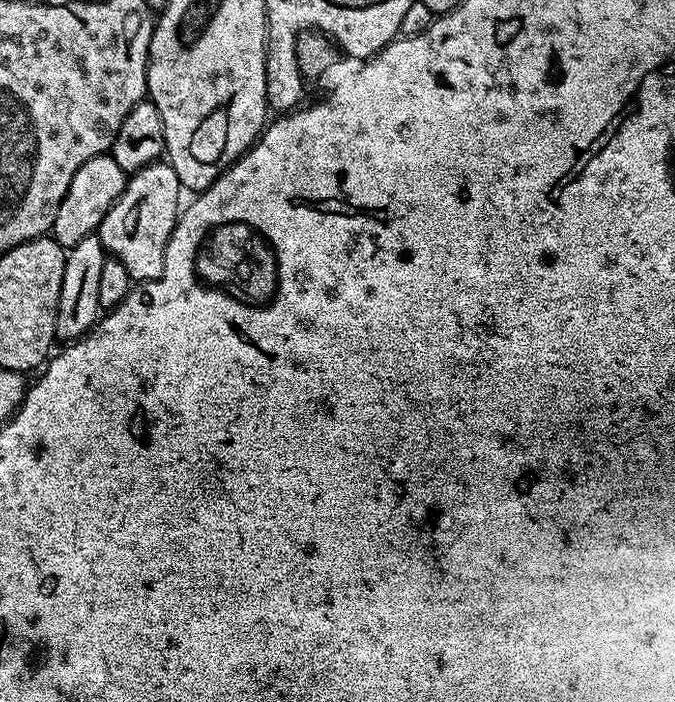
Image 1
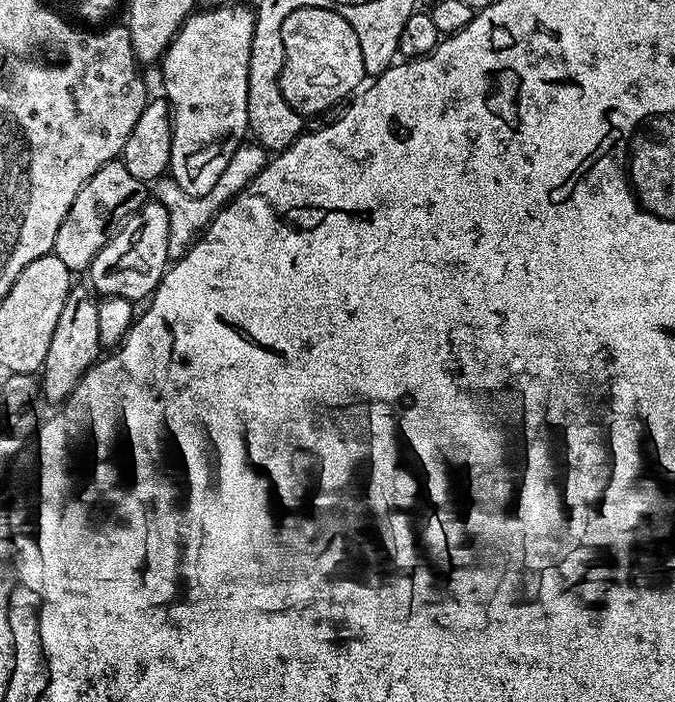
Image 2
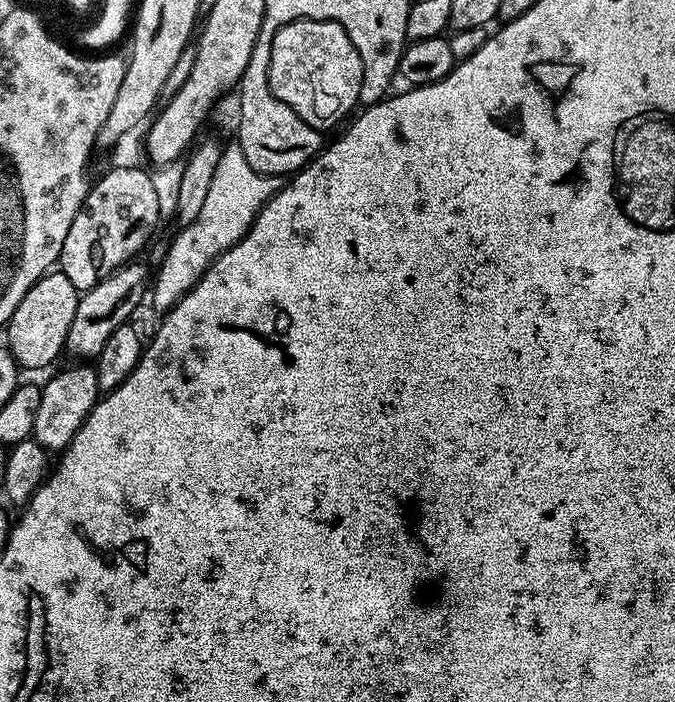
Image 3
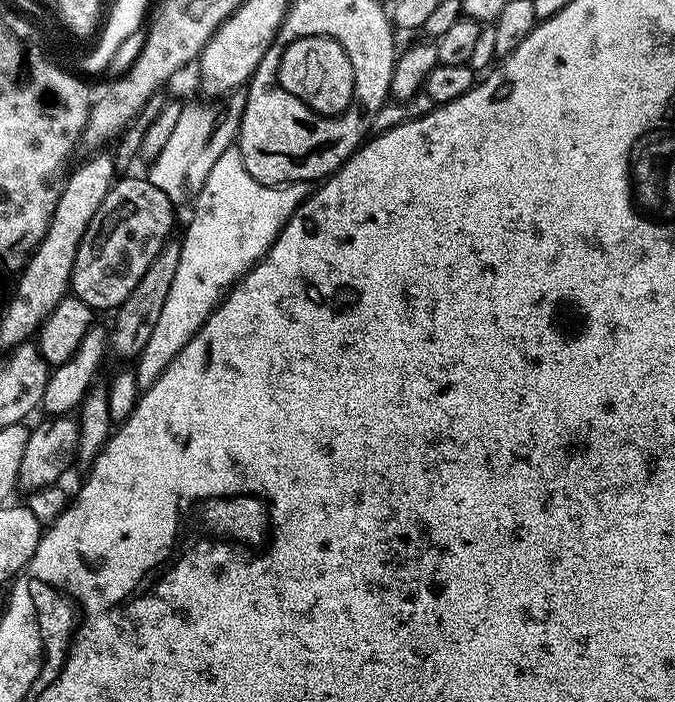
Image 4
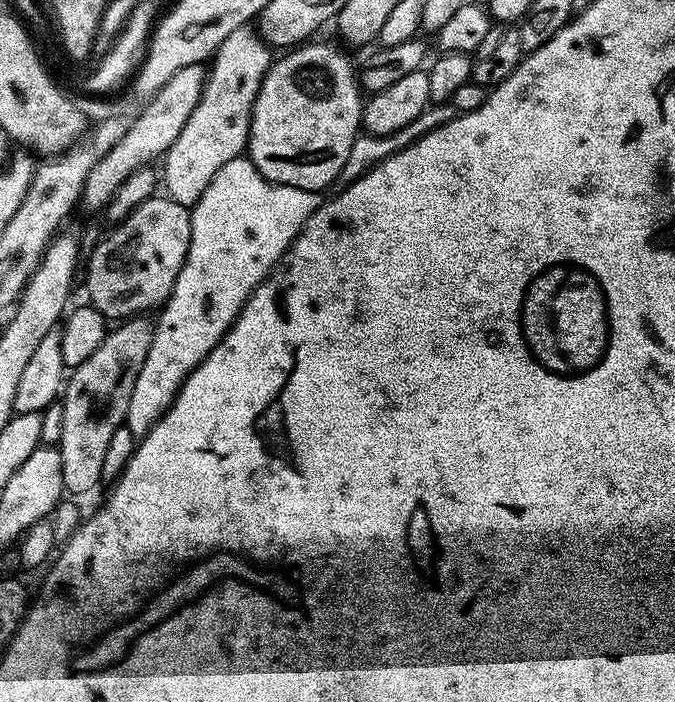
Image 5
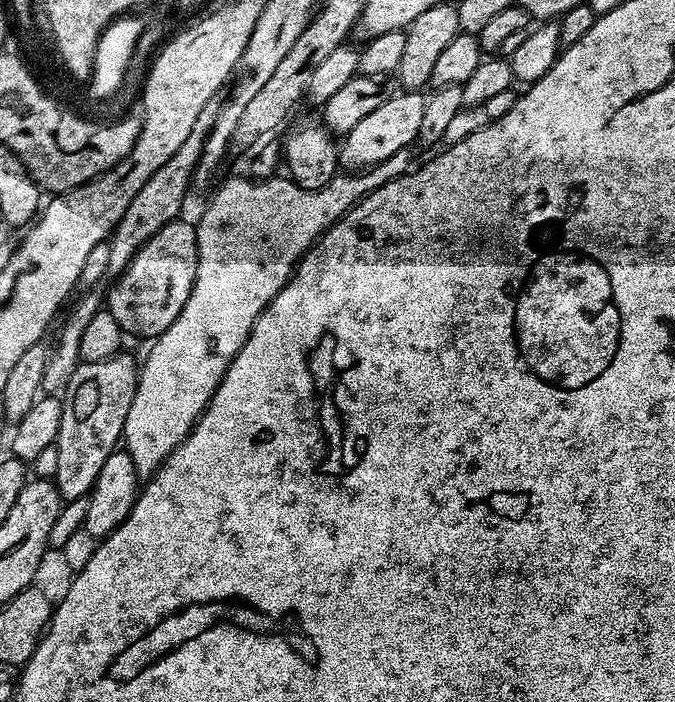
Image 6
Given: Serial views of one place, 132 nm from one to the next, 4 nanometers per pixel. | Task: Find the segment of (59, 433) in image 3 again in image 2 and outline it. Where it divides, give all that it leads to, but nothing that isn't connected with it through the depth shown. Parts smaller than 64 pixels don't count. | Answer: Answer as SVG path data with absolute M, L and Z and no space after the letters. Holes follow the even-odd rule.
M74 286L70 290L66 298L66 306L62 306L62 315L58 318L58 327L54 329L54 338L50 338L50 347L46 349L46 362L38 373L39 391L43 398L45 396L52 403L52 406L59 405L72 393L74 386L78 386L82 374L86 374L86 370L90 370L90 366L95 364L102 355L98 332L98 300L87 287L84 288Z

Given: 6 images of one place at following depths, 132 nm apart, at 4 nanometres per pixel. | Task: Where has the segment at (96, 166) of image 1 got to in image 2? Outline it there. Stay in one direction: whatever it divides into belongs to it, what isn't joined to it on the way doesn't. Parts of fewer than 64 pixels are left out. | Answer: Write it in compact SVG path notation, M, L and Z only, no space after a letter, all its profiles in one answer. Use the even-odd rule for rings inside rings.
M117 158L106 162L106 166L98 169L78 190L78 198L74 198L74 206L66 214L62 226L58 226L58 238L54 254L66 262L73 274L91 269L92 259L106 246L108 239L116 233L118 225L137 212L149 199L150 192L145 181L134 178L130 170L126 170L123 159Z

